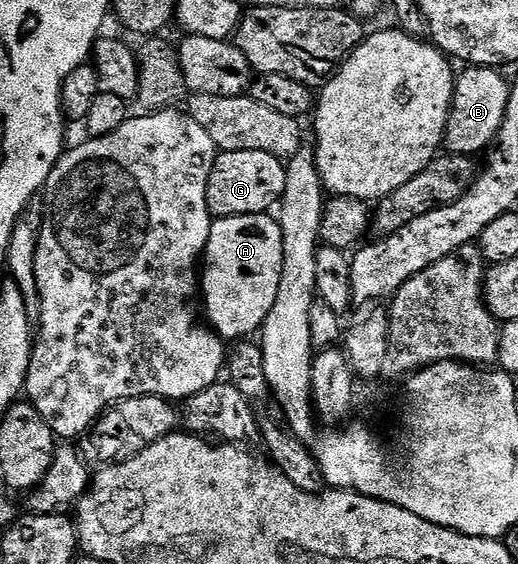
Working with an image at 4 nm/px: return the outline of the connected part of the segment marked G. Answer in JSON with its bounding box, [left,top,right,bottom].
[207,149,286,219]

